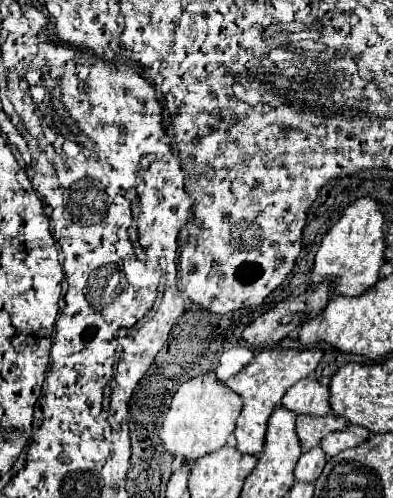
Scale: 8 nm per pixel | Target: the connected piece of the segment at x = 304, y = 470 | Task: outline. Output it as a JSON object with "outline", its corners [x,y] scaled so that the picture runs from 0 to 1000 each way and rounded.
{"outline":[[[796,896],[776,912],[766,912],[766,920],[761,920],[756,936],[751,936],[751,964],[761,964],[761,968],[802,968],[812,960],[812,952],[822,948],[827,920],[832,916],[822,912],[817,896]]]}

